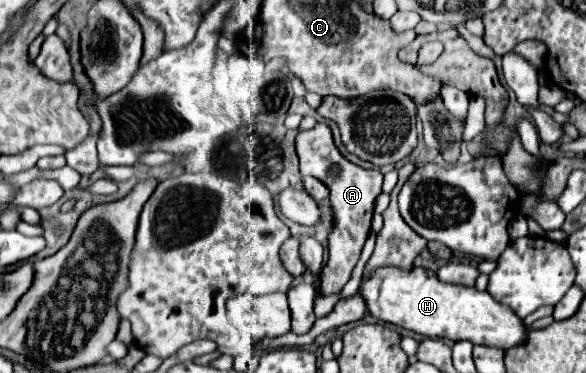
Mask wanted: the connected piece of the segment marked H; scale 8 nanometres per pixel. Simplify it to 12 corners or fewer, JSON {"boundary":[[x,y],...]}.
{"boundary":[[376,268],[370,316],[508,350],[528,334],[488,292],[426,268]]}

